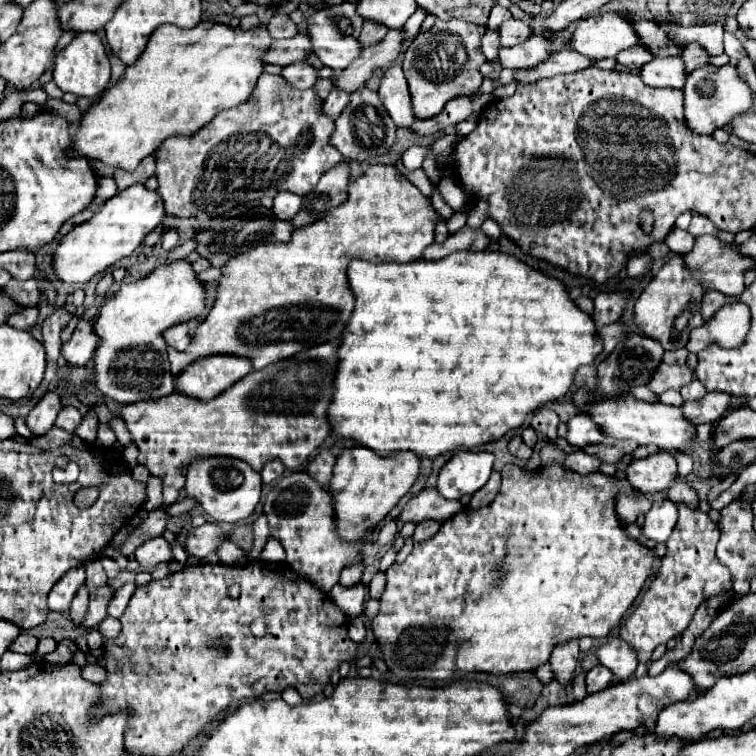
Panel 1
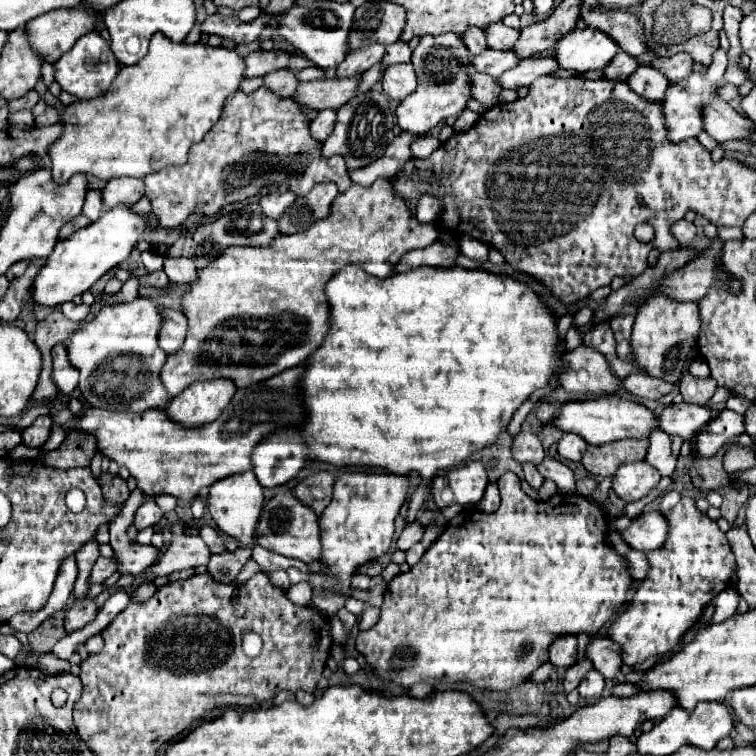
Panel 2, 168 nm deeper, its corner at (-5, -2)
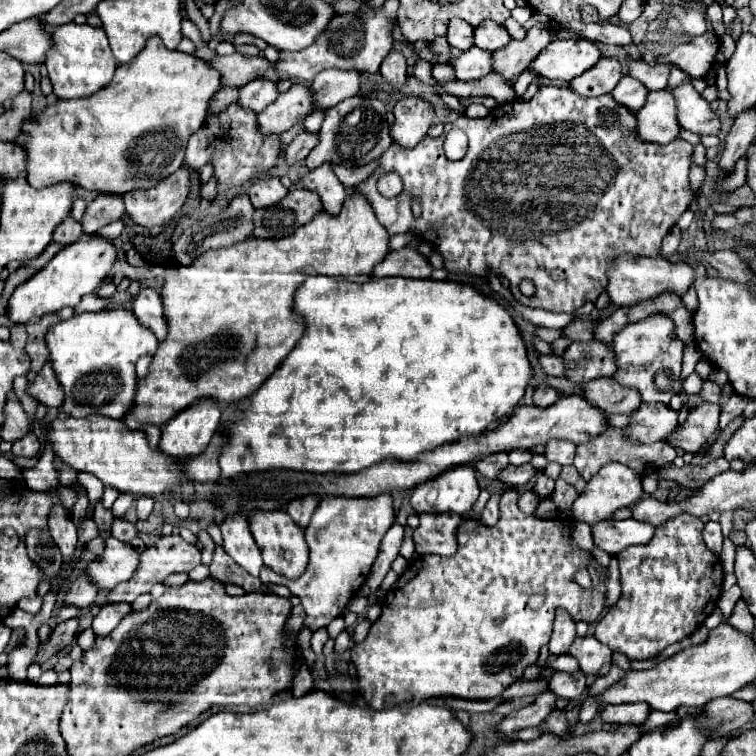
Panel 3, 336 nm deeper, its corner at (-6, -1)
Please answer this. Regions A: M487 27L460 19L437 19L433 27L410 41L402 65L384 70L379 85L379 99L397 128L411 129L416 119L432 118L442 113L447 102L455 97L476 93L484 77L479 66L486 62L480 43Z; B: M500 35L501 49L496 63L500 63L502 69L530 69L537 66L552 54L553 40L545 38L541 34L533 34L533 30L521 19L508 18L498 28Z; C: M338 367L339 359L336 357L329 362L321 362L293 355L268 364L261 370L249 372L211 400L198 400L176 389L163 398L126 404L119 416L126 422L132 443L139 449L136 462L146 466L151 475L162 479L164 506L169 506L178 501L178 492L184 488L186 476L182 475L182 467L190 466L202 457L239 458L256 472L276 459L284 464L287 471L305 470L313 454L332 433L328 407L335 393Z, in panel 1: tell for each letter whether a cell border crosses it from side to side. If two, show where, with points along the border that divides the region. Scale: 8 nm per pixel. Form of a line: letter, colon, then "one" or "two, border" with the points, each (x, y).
A: two, border (402, 65), (401, 69), (411, 98), (411, 112), (416, 118)
B: two, border (533, 34), (516, 45), (502, 47)
C: one

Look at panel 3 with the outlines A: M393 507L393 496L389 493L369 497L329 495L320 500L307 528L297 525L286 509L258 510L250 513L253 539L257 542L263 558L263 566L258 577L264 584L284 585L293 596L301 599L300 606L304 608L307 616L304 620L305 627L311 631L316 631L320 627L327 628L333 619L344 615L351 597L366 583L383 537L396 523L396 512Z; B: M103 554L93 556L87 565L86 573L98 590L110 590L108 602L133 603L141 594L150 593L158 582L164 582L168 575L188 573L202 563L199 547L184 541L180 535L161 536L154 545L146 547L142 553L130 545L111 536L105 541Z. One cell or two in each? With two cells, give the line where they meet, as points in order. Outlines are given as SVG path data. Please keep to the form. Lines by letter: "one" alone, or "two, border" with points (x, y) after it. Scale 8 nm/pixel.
A: two, border (304, 528), (309, 558), (299, 575), (288, 578), (263, 564)
B: two, border (140, 554), (138, 565), (133, 574), (125, 581), (109, 589)

